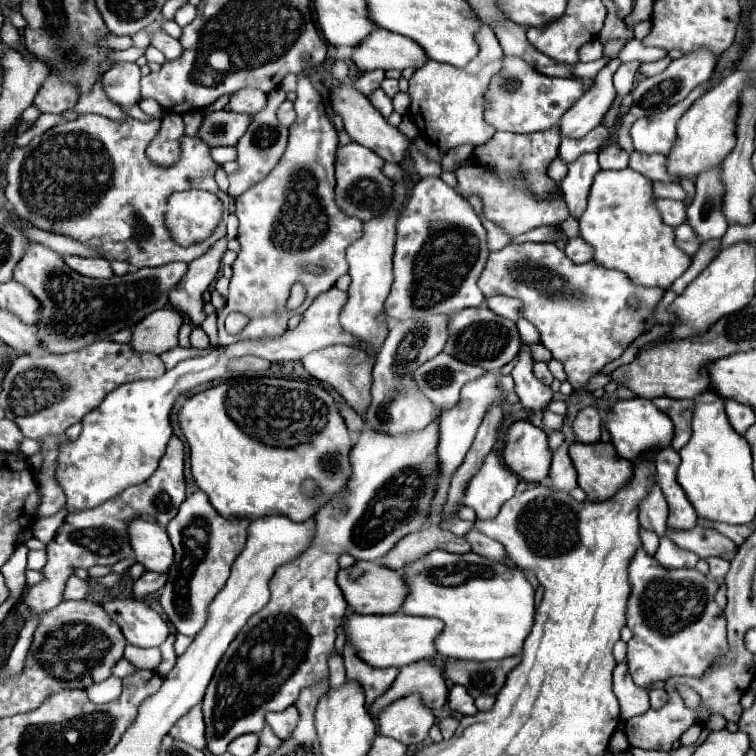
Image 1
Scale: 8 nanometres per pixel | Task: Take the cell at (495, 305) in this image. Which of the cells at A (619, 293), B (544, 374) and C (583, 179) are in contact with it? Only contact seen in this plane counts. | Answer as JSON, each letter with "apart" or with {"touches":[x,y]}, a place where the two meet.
{"A":{"touches":[509,297]},"B":"apart","C":"apart"}

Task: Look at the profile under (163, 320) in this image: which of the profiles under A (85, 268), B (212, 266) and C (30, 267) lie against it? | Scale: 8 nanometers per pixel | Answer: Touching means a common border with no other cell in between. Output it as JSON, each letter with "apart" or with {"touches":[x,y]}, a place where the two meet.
{"A":"apart","B":{"touches":[178,310]},"C":{"touches":[148,314]}}

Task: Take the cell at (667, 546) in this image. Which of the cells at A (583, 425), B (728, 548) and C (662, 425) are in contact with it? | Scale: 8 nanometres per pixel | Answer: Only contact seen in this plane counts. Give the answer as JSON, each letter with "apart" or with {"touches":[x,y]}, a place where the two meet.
{"A":"apart","B":{"touches":[682,547]},"C":"apart"}

